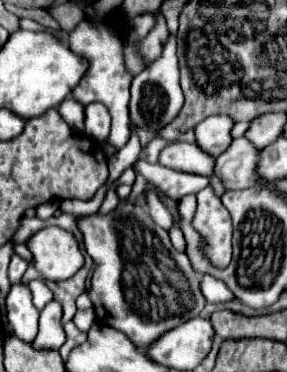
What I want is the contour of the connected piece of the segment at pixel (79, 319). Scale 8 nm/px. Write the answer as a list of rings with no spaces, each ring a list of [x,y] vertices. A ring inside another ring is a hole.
[[[93,309],[77,311],[77,315],[73,317],[73,323],[77,325],[77,329],[81,329],[81,331],[89,331],[89,327],[95,323],[95,313],[93,313]]]

